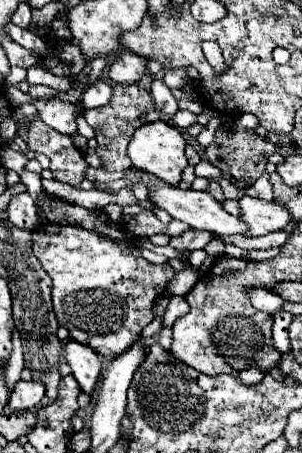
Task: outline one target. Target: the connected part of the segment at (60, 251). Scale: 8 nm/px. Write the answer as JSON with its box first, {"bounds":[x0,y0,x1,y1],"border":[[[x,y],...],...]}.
{"bounds":[32,224,174,356],"border":[[[78,224],[44,226],[42,230],[36,230],[32,234],[32,250],[52,278],[52,304],[60,326],[68,328],[72,340],[94,348],[102,356],[120,356],[136,342],[142,328],[156,318],[152,310],[154,300],[164,294],[168,280],[174,276],[174,270],[168,264],[154,266],[146,262],[140,248],[118,244],[94,230],[80,228]]]}

